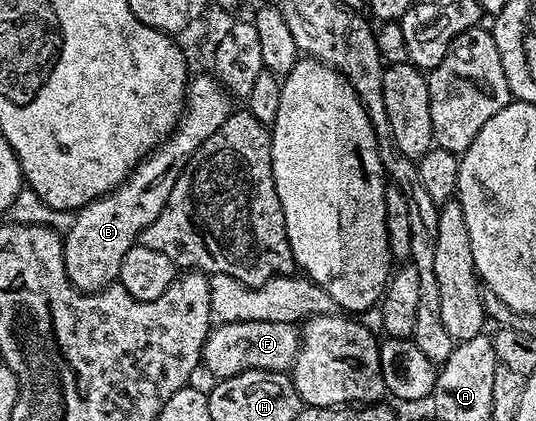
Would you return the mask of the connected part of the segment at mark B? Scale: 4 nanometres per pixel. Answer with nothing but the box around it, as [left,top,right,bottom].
[63,75,234,292]

